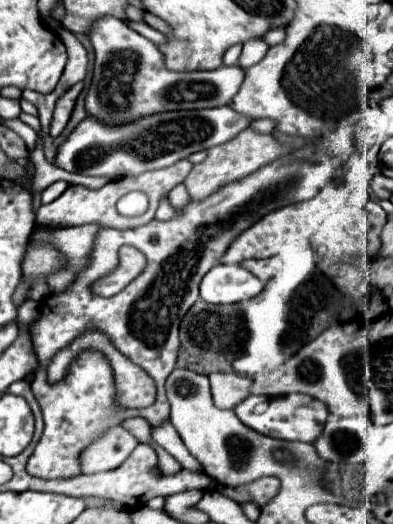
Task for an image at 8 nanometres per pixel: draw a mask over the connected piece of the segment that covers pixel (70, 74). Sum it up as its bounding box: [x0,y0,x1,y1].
[22,29,88,101]

